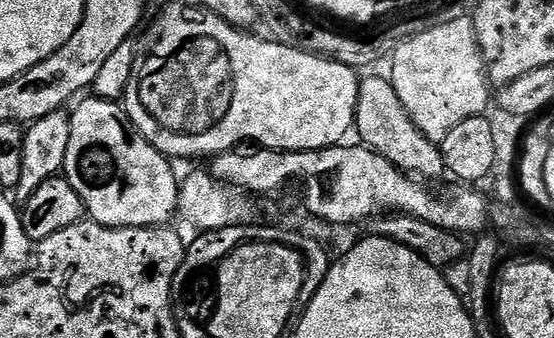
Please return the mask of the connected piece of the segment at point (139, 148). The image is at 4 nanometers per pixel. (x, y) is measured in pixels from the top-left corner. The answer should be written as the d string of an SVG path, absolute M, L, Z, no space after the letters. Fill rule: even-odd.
M96 97L85 98L72 108L69 116L71 142L67 145L63 178L85 202L88 218L104 227L166 226L170 222L169 218L173 214L176 216L179 211L177 205L179 175L173 172L174 164L133 128L133 122L120 102Z

